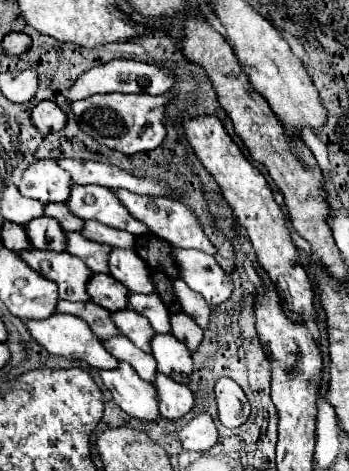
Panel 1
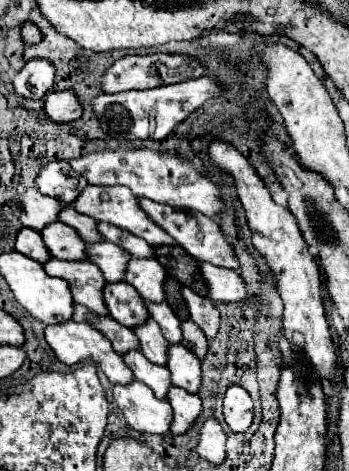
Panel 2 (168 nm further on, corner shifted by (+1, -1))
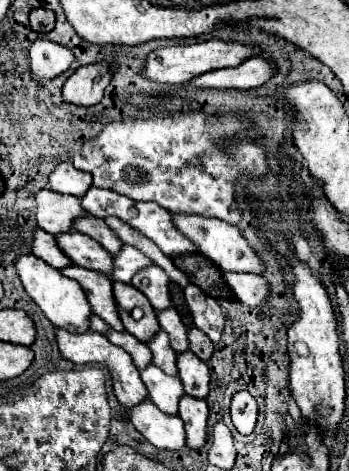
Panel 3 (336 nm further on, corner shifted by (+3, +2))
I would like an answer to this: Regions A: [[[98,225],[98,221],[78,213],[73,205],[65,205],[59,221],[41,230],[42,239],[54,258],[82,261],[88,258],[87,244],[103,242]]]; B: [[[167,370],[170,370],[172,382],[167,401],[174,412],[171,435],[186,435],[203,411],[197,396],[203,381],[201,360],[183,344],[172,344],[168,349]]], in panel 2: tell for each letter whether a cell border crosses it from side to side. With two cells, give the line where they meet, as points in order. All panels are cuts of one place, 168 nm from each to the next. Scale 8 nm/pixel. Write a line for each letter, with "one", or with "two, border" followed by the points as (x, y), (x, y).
A: two, border (58, 221), (71, 226), (87, 243)
B: two, border (172, 385), (176, 385), (196, 395)

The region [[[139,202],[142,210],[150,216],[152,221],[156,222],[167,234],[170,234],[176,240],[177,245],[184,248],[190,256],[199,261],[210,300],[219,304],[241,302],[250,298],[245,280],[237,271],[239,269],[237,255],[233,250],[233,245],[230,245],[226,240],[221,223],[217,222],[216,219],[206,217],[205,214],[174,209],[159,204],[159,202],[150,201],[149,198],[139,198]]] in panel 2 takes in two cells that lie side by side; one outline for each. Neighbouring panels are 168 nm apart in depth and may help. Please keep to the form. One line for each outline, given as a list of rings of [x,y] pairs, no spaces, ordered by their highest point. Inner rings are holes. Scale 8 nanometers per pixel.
[[[139,198],[139,202],[142,210],[150,216],[151,220],[156,222],[167,234],[170,234],[176,240],[177,245],[184,248],[199,263],[209,262],[209,264],[214,264],[214,266],[239,269],[239,262],[235,250],[233,250],[233,245],[230,245],[226,240],[221,223],[217,222],[216,219],[206,217],[202,213],[174,209],[170,206],[159,204],[159,202],[150,201],[149,198]]]
[[[209,262],[199,265],[208,287],[208,297],[214,303],[241,302],[250,298],[245,280],[237,269],[214,266]]]

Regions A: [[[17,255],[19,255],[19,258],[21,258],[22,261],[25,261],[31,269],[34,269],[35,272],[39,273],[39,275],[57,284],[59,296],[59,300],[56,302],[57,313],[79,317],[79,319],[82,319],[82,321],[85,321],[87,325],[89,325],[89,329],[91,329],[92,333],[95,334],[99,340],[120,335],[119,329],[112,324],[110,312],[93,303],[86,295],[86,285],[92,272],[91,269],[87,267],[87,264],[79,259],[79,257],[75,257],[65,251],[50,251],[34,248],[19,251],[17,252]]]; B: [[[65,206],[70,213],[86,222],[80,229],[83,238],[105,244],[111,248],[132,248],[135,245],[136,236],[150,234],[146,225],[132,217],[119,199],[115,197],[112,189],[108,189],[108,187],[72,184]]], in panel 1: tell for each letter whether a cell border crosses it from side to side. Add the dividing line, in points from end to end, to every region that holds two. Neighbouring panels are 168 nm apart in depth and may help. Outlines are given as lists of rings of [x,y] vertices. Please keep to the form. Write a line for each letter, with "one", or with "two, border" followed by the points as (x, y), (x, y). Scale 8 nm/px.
A: two, border (59, 300), (75, 301), (90, 300)
B: two, border (86, 222), (90, 219), (97, 220), (114, 228), (127, 230), (135, 236)

